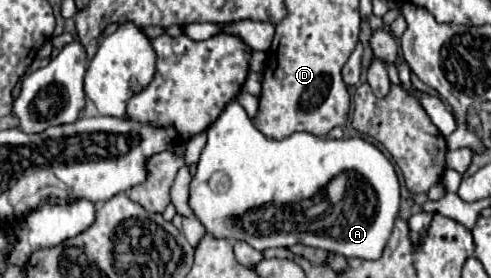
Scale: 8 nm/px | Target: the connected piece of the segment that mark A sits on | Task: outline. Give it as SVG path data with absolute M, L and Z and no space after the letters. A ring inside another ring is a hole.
M233 98L233 102L229 102L229 106L225 106L225 110L221 112L221 116L217 118L217 122L213 122L211 126L209 126L209 130L207 130L207 136L209 136L209 140L207 140L207 146L203 148L203 152L201 152L201 158L199 158L199 164L197 164L197 174L195 174L195 178L191 180L191 196L189 196L189 206L193 208L193 214L195 214L195 218L197 220L201 220L201 224L207 228L207 232L209 234L213 234L213 236L217 236L217 238L235 238L235 240L243 240L243 242L247 242L247 244L251 244L255 250L267 250L267 248L275 248L275 246L283 246L283 248L291 248L291 246L295 246L295 244L303 244L303 246L313 246L313 248L321 248L321 250L329 250L329 252L339 252L339 254L343 254L343 256L347 256L347 258L363 258L363 260L377 260L379 256L381 256L381 252L383 252L383 248L385 248L385 244L387 244L387 240L389 240L389 234L391 234L391 230L393 230L393 222L395 222L395 218L397 218L397 212L399 212L399 180L397 180L397 174L395 174L395 168L393 168L393 164L389 162L389 158L381 152L381 150L377 150L371 142L367 142L367 140L363 140L361 136L355 136L355 138L341 138L341 140L333 140L333 138L319 138L319 136L313 136L313 134L307 134L307 132L297 132L297 134L293 134L293 136L289 136L289 138L283 138L283 140L269 140L269 138L265 138L255 126L253 126L253 122L249 120L249 116L247 116L247 112L243 110L243 106L239 104L239 100L237 98ZM339 174L345 174L347 176L347 190L345 190L345 198L343 198L343 204L341 204L341 212L339 214L335 214L333 210L333 206L329 206L327 204L327 208L321 208L319 212L317 210L313 210L313 202L311 202L311 198L313 196L317 196L317 194L321 194L323 190L325 190L325 186L335 178L335 176L339 176Z

